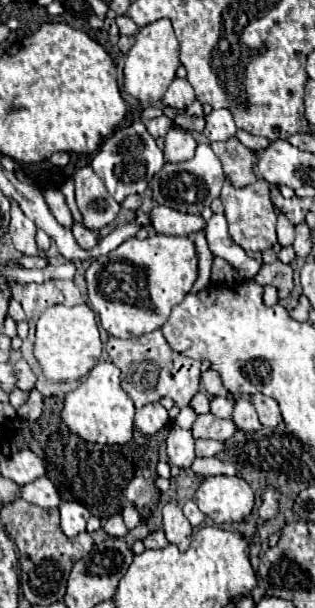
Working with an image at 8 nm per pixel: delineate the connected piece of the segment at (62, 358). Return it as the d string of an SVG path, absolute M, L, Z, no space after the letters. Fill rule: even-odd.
M83 303L73 307L67 307L67 305L49 307L37 321L35 359L39 361L41 377L38 377L35 388L46 398L64 398L68 392L78 387L69 386L69 383L86 377L87 373L93 369L93 365L99 361L101 351L103 351L103 343L99 337L95 313L89 305Z

